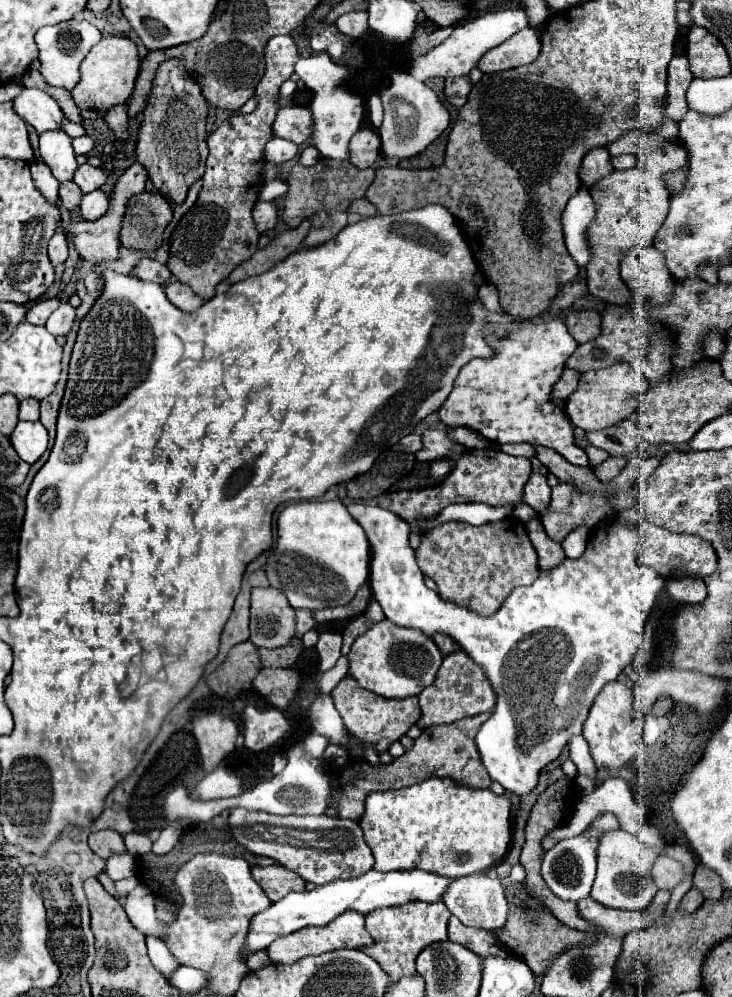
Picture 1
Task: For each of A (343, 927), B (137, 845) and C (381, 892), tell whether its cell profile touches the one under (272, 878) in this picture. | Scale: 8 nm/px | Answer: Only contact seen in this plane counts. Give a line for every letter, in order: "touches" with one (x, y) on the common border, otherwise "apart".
A: apart
B: apart
C: touches (287, 894)

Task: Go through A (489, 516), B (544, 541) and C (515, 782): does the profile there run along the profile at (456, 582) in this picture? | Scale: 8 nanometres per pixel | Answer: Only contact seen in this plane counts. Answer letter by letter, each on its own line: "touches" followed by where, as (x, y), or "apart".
A: touches (466, 522)
B: touches (532, 546)
C: touches (478, 612)

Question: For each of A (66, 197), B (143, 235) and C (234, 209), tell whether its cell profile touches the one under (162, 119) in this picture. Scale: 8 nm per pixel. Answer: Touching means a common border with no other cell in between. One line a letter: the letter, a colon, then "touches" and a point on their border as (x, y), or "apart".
A: apart
B: touches (164, 196)
C: touches (206, 157)

